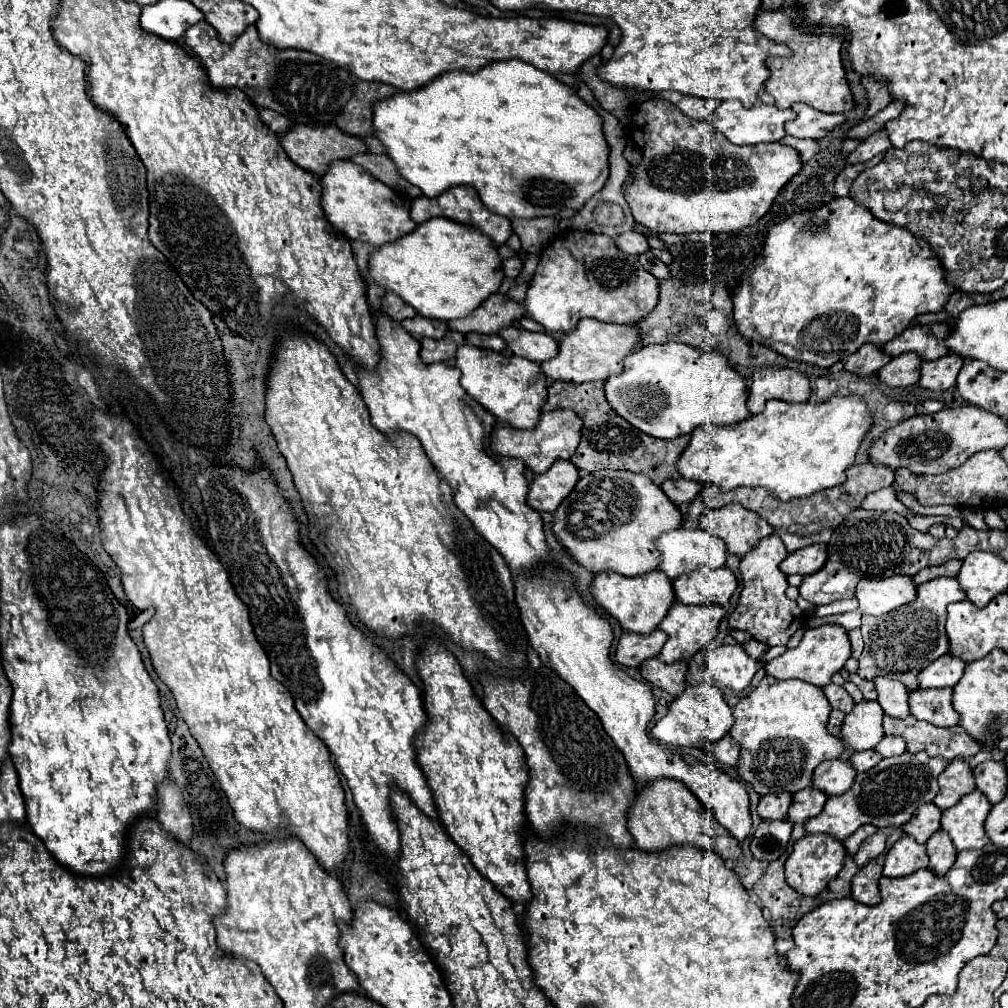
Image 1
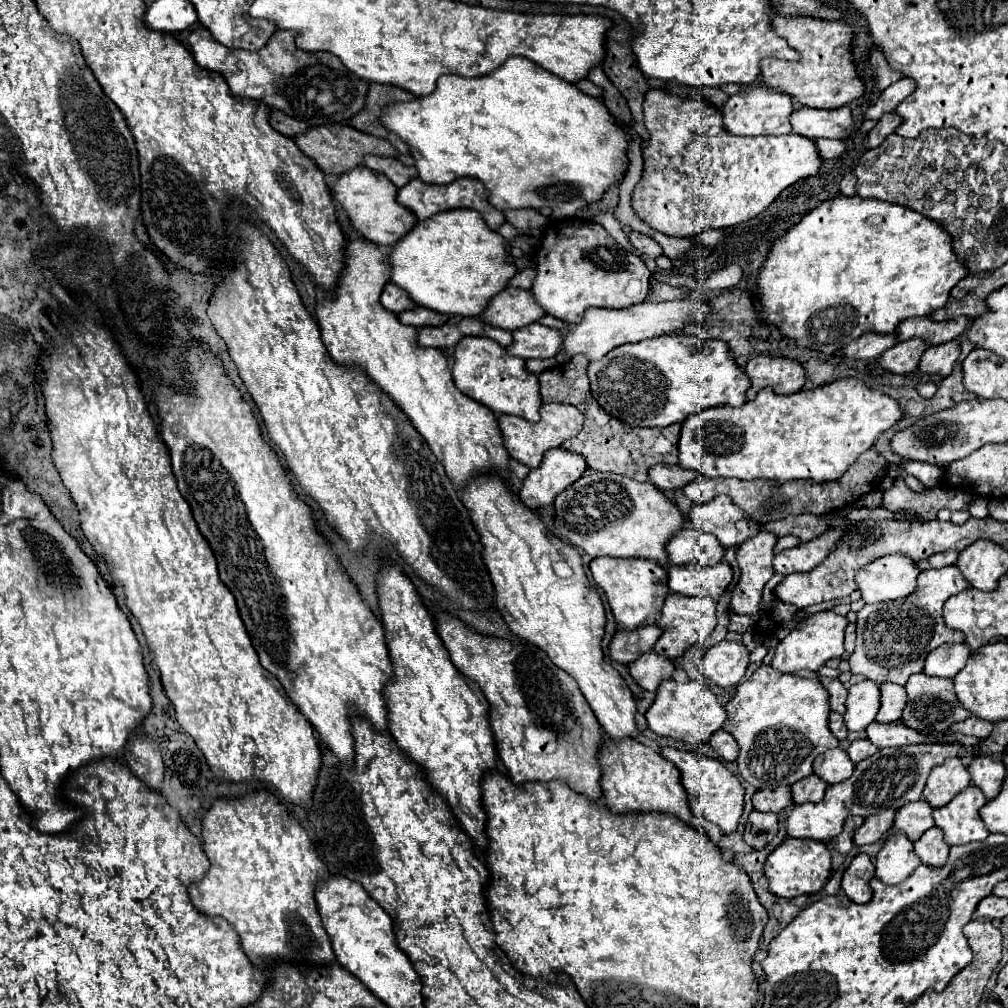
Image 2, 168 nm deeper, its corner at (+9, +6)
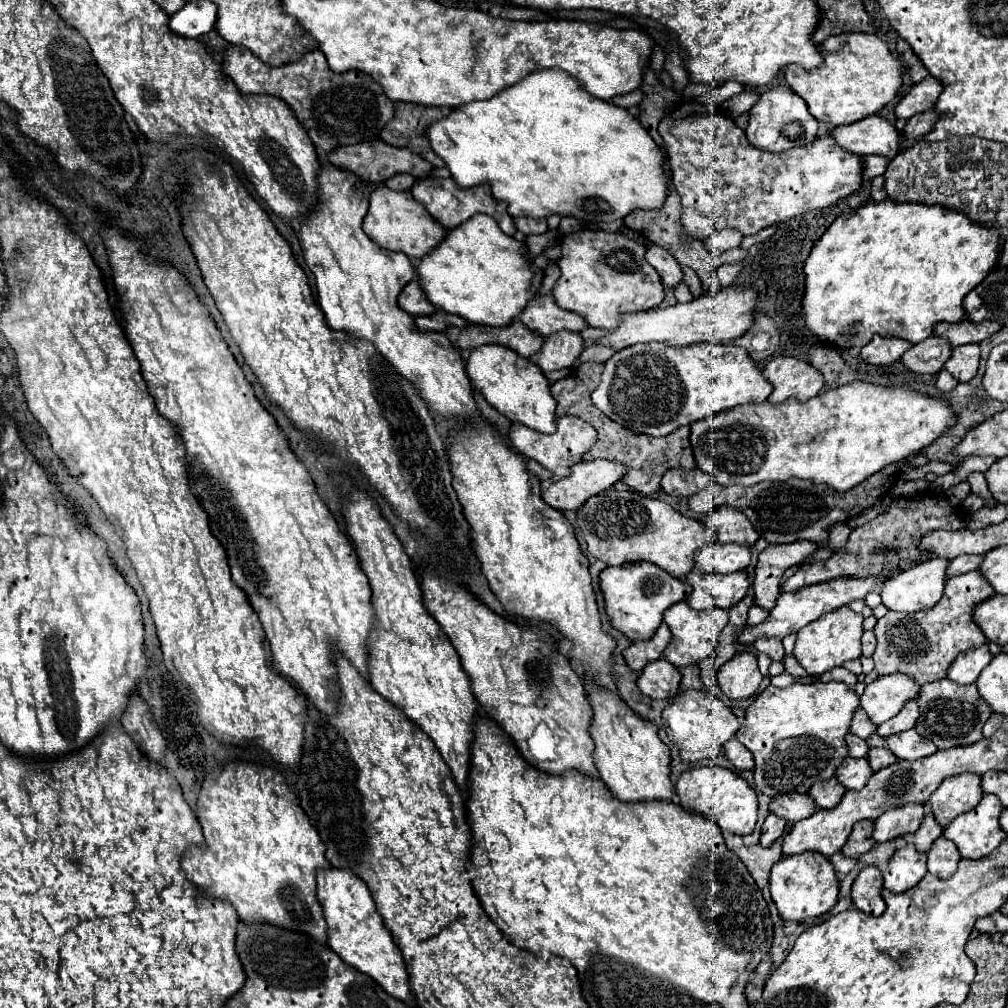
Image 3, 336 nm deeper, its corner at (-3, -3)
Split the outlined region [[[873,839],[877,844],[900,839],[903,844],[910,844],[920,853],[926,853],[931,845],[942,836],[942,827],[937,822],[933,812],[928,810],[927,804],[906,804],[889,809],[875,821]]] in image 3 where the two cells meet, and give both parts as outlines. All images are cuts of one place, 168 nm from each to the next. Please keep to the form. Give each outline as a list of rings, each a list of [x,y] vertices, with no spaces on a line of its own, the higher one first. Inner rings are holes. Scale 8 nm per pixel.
[[[906,804],[889,809],[874,823],[873,839],[877,844],[901,839],[902,835],[915,833],[928,810],[927,804]]]
[[[927,810],[919,829],[915,833],[902,835],[900,841],[903,844],[913,845],[920,853],[926,853],[939,836],[942,836],[942,827],[933,812]]]

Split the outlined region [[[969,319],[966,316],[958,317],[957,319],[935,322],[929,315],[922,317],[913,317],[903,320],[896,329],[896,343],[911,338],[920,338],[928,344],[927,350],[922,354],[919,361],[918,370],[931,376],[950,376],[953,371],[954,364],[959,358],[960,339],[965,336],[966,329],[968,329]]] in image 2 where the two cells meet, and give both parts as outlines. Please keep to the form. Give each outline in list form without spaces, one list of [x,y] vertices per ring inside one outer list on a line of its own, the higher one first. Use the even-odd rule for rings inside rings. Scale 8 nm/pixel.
[[[929,315],[913,317],[897,325],[896,343],[920,338],[928,346],[938,346],[950,340],[963,338],[968,325],[969,319],[966,316],[944,322],[935,322]]]
[[[950,340],[938,346],[928,346],[919,361],[918,370],[931,376],[950,376],[959,358],[960,341]]]

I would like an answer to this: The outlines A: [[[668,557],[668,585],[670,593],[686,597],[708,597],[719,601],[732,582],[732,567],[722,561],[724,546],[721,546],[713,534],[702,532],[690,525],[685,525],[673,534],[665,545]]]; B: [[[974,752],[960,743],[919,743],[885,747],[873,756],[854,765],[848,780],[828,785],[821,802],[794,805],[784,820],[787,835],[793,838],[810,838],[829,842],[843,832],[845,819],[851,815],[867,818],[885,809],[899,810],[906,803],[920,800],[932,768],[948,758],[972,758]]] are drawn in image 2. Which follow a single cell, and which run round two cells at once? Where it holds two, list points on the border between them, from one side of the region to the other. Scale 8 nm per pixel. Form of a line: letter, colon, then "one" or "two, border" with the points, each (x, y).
A: two, border (721, 561), (712, 565), (685, 563), (673, 564), (668, 567)
B: one

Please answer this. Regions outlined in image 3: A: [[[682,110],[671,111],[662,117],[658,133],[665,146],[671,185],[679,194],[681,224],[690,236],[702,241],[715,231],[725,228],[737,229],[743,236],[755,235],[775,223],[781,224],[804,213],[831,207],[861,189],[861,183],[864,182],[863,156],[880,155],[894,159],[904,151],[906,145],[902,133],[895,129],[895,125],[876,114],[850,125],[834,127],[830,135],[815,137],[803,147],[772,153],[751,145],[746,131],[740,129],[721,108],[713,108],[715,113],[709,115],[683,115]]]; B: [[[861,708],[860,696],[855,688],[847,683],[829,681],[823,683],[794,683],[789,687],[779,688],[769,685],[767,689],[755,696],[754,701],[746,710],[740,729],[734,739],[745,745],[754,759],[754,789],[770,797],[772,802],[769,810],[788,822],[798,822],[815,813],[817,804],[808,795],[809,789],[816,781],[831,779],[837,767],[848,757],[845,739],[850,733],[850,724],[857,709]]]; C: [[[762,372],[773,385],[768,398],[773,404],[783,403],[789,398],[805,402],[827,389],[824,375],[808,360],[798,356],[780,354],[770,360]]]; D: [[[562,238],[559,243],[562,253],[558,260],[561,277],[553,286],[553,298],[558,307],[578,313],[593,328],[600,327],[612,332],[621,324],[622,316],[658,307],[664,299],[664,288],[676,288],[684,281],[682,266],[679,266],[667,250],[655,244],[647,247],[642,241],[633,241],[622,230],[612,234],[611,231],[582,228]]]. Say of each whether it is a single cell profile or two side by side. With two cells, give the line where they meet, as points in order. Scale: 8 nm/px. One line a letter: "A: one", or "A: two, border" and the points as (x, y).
A: two, border (829, 136), (846, 150), (862, 156)
B: two, border (807, 793), (787, 793), (772, 800)
C: one
D: two, border (648, 247), (644, 256), (659, 275), (664, 287)

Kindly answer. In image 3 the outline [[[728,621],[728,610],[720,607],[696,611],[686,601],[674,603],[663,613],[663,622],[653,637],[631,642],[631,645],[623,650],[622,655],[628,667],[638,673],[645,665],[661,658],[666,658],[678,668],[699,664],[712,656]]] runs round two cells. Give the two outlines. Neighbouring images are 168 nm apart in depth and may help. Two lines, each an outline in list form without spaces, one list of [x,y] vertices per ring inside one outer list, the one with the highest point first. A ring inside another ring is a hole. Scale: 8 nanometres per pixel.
[[[686,601],[674,603],[663,613],[663,622],[669,627],[672,636],[664,651],[664,658],[678,668],[699,664],[708,659],[714,653],[728,621],[728,610],[720,607],[696,611]]]
[[[662,622],[653,634],[646,640],[631,642],[627,649],[623,650],[623,657],[632,671],[641,672],[645,665],[664,658],[664,651],[671,641],[671,632],[667,624]]]

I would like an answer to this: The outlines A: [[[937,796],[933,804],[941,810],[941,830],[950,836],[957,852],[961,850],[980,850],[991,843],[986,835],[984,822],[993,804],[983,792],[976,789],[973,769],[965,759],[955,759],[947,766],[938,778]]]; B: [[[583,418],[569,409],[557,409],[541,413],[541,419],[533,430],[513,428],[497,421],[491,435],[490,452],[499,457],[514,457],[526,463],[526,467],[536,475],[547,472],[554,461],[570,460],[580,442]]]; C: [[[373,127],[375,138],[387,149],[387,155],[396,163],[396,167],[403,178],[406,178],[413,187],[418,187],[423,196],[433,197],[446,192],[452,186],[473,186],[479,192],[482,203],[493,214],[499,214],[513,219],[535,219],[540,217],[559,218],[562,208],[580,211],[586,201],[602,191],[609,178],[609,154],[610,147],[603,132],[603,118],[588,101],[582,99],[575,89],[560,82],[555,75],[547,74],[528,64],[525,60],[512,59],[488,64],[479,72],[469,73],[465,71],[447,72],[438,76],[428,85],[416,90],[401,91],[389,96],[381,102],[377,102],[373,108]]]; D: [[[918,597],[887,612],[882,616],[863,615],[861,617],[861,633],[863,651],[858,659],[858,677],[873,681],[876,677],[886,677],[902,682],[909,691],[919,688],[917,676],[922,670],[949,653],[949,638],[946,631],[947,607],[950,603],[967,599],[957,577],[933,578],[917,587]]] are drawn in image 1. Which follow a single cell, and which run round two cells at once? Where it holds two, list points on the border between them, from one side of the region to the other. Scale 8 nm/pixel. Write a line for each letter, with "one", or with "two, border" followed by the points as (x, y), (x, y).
A: two, border (975, 789), (950, 807), (941, 811)
B: one
C: one
D: one

